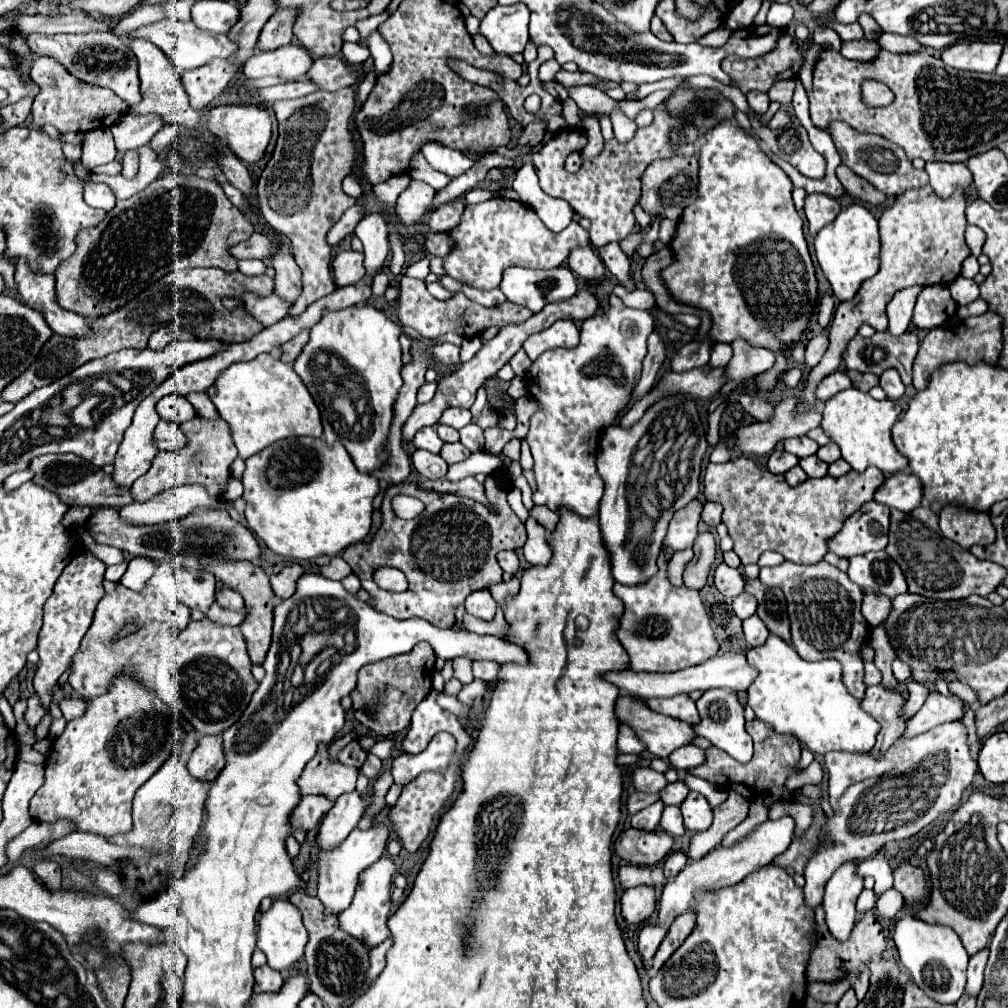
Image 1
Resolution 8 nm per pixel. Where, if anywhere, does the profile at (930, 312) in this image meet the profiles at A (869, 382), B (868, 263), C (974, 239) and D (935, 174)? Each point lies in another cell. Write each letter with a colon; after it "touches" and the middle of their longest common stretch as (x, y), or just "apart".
A: apart
B: apart
C: apart
D: apart

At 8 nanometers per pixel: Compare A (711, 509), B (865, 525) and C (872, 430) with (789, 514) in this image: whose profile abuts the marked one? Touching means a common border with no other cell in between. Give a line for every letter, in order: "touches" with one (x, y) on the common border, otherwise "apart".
A: touches (720, 504)
B: touches (845, 520)
C: touches (871, 466)

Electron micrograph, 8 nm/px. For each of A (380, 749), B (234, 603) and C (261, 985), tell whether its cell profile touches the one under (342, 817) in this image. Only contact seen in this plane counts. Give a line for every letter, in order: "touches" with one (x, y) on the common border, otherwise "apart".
A: apart
B: apart
C: apart

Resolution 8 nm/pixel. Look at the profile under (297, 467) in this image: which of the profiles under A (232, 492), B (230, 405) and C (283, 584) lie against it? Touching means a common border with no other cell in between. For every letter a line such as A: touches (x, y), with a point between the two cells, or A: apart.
A: touches (242, 487)
B: touches (281, 440)
C: touches (289, 559)

